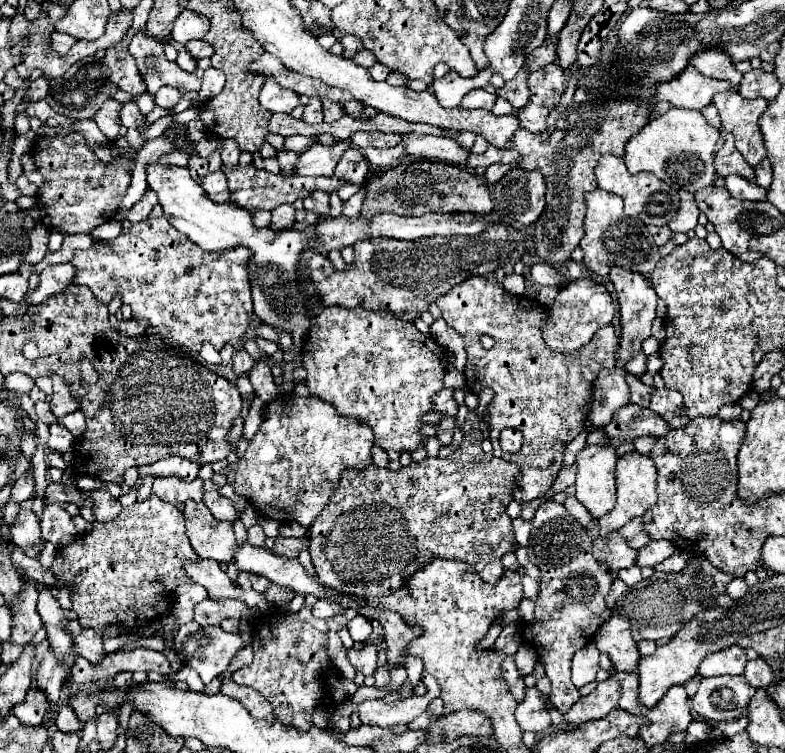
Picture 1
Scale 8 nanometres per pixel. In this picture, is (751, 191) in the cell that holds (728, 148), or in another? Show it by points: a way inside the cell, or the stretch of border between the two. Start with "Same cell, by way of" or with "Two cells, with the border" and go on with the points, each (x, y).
Two cells, with the border (726, 178), (730, 177), (731, 175), (740, 175), (745, 179), (750, 179), (751, 181), (755, 180)

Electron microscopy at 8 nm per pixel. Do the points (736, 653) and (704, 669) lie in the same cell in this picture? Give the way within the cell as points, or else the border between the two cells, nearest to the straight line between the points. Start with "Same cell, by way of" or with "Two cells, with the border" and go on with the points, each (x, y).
Same cell, by way of (720, 661)

